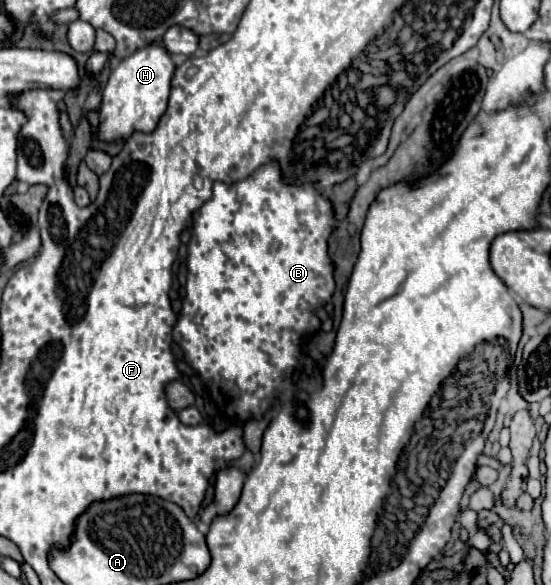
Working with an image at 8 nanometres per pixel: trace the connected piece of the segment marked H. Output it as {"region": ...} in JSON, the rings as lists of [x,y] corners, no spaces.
{"region":[[[148,45],[138,49],[130,57],[122,59],[110,73],[108,85],[102,91],[102,105],[98,109],[100,123],[96,127],[96,137],[100,141],[126,141],[136,131],[154,131],[156,123],[166,111],[170,97],[170,79],[176,65],[164,47]]]}

